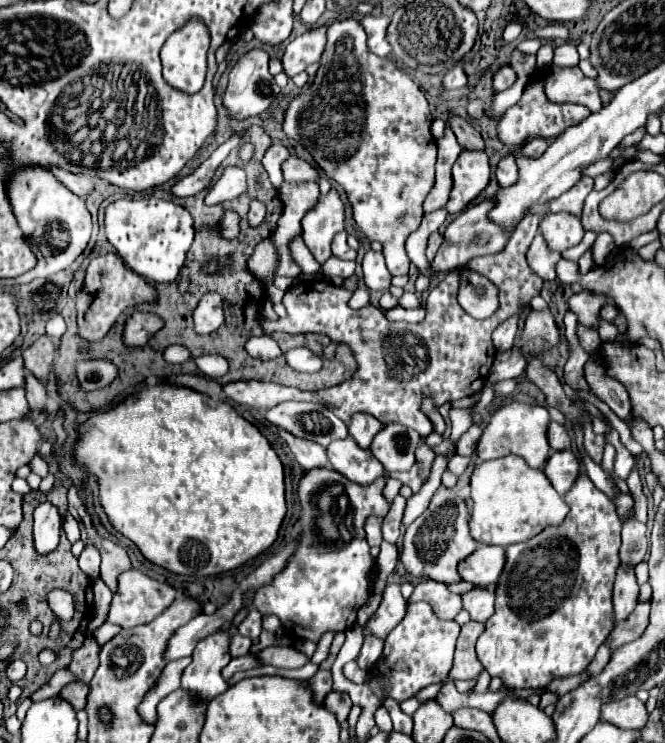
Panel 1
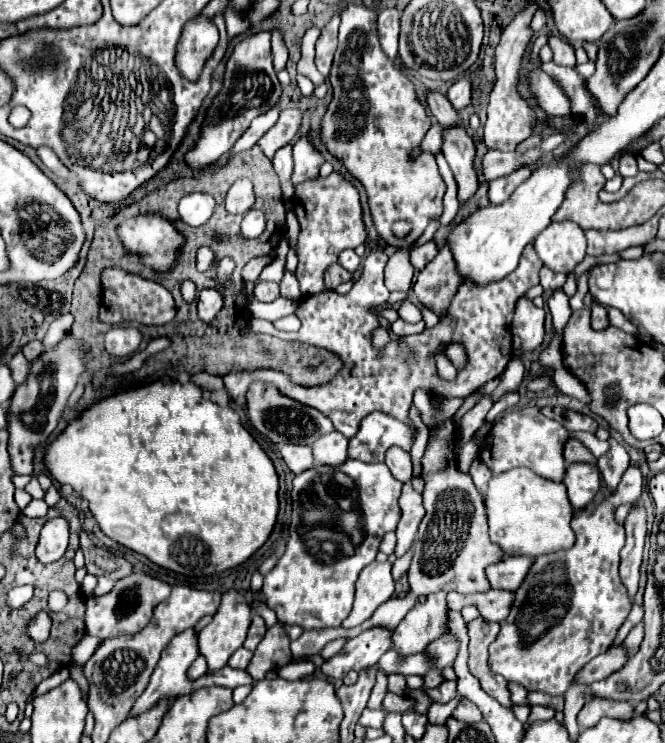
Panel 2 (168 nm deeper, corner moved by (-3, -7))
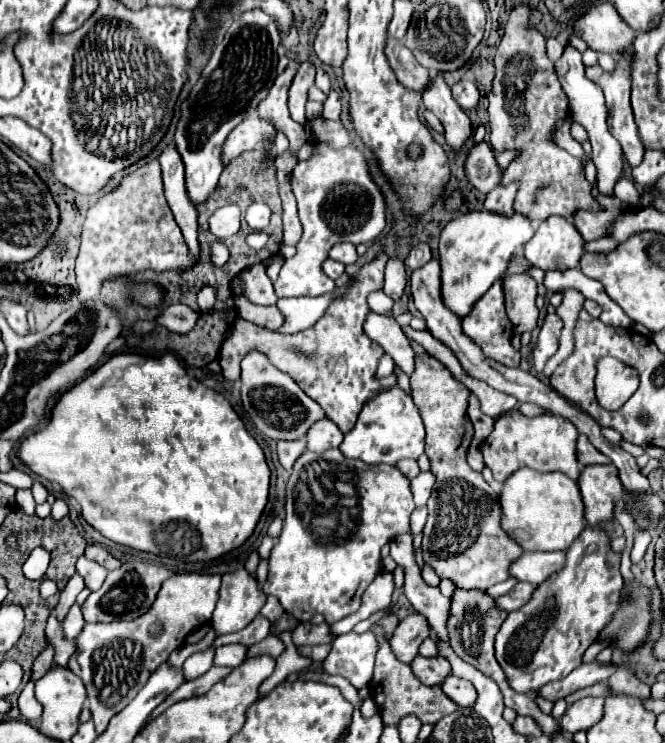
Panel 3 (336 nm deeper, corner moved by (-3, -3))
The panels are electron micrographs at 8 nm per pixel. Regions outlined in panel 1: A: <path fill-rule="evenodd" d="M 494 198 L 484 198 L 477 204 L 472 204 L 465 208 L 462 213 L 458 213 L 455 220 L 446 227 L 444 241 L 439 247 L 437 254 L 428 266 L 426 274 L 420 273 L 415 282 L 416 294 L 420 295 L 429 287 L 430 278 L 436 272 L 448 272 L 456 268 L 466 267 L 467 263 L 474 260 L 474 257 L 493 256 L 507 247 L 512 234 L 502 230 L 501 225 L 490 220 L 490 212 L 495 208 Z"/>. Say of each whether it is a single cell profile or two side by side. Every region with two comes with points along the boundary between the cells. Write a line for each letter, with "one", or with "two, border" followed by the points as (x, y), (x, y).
A: one

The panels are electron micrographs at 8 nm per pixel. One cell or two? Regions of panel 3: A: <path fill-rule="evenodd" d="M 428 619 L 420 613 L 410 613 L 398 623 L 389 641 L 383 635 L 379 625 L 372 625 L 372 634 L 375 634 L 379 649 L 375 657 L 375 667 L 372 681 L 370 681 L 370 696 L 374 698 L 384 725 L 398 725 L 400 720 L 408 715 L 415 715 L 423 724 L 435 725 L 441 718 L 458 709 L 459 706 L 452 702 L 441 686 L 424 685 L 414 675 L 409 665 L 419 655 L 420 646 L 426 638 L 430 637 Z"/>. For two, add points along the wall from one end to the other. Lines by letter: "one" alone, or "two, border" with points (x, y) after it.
A: two, border (389, 641), (390, 651), (400, 661), (408, 664)

